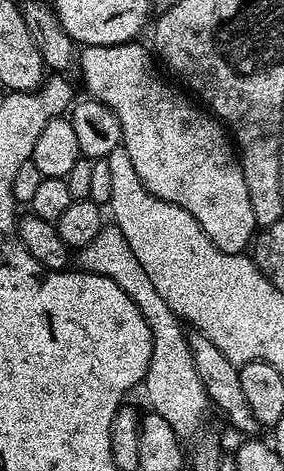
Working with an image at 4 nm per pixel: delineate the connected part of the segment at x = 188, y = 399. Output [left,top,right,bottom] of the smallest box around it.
[76,225,212,441]

